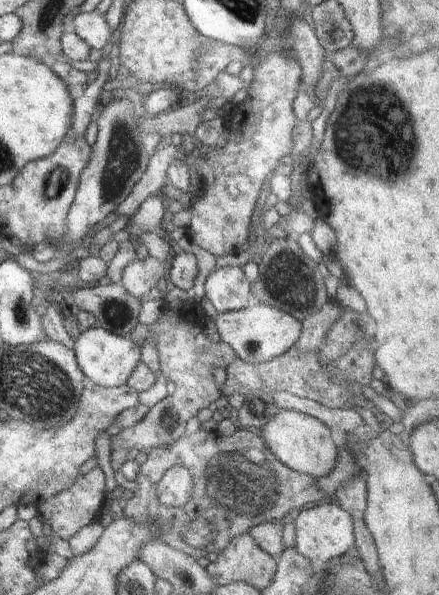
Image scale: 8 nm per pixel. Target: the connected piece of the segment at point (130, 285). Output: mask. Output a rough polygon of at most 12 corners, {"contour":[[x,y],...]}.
{"contour":[[137,259],[124,269],[121,284],[142,299],[157,287],[164,263]]}

